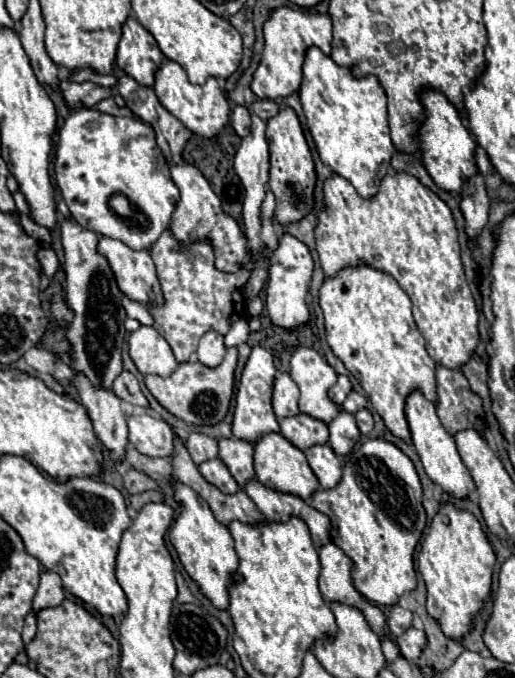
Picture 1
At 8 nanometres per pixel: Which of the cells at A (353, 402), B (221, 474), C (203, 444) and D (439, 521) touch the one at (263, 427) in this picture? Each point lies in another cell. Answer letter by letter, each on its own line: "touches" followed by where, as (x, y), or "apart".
A: apart
B: apart
C: apart
D: apart

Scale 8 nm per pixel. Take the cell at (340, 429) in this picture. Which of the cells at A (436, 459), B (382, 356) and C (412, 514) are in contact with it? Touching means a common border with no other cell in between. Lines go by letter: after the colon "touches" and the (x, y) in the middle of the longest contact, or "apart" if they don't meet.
A: apart
B: apart
C: touches (353, 448)

